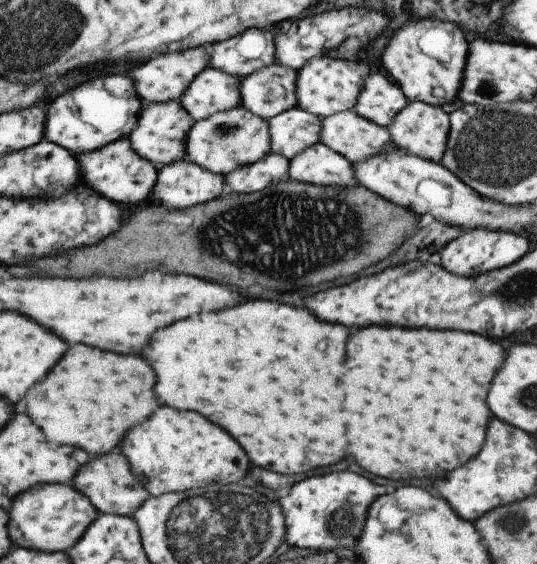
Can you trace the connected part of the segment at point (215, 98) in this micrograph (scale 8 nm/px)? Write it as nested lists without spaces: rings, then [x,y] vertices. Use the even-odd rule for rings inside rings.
[[[209,66],[189,85],[179,102],[196,120],[242,106],[240,78]]]

